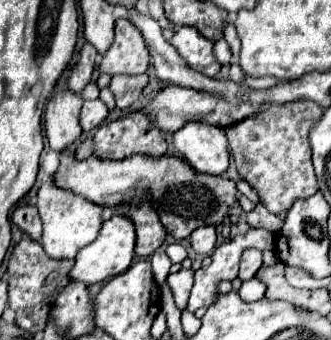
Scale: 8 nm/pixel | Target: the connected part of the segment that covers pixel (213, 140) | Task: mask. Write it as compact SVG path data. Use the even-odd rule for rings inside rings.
M191 121L173 135L177 153L199 173L221 175L229 167L229 151L225 129Z

